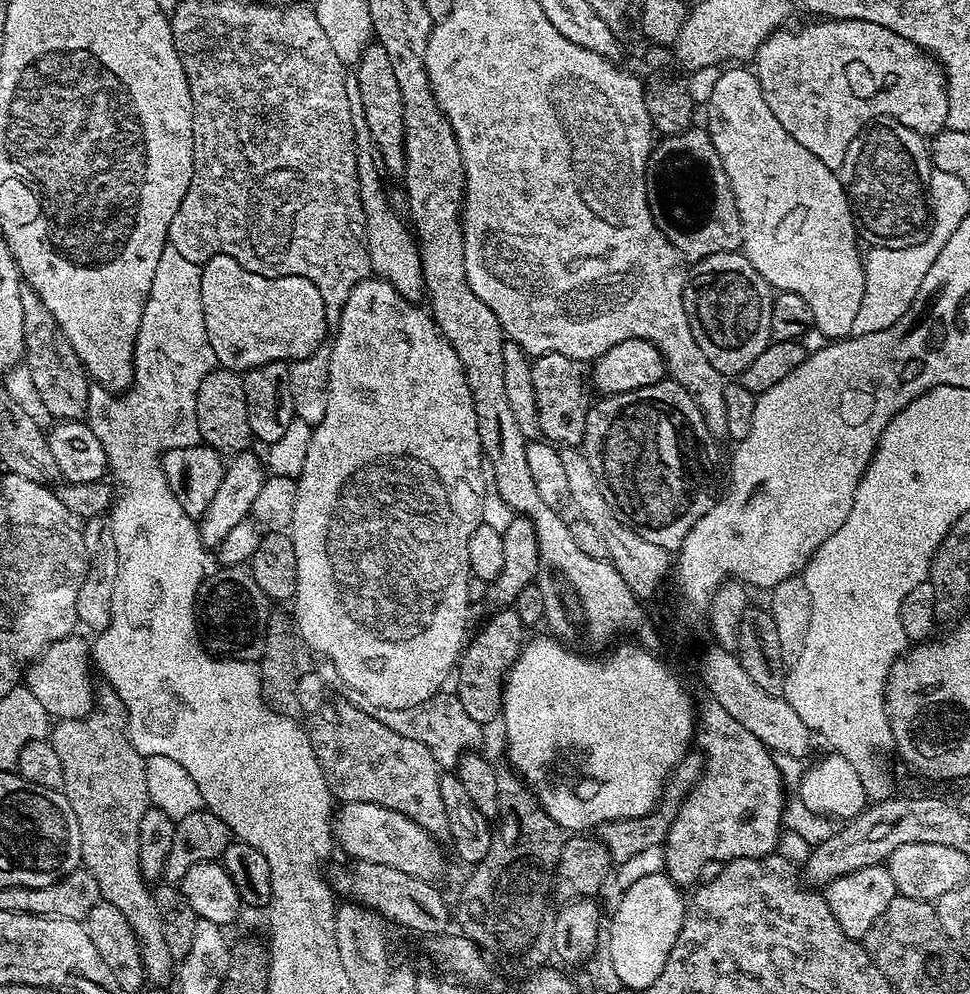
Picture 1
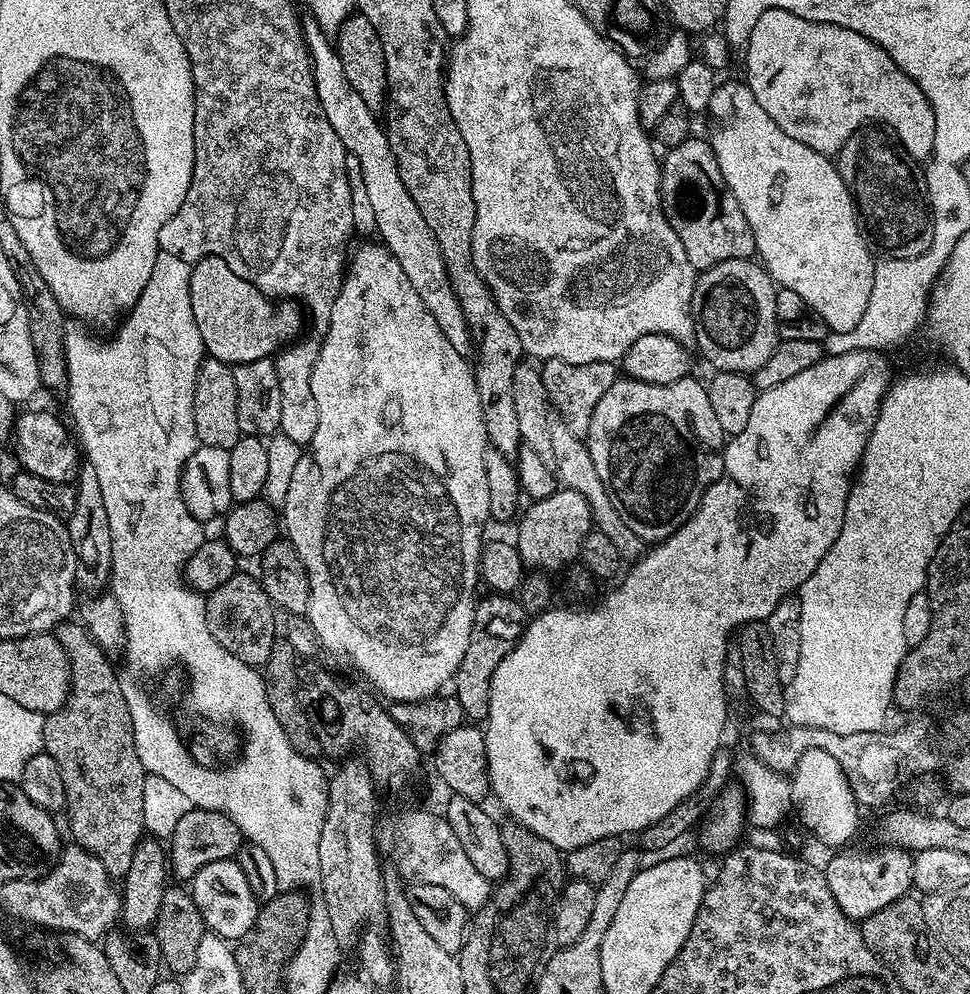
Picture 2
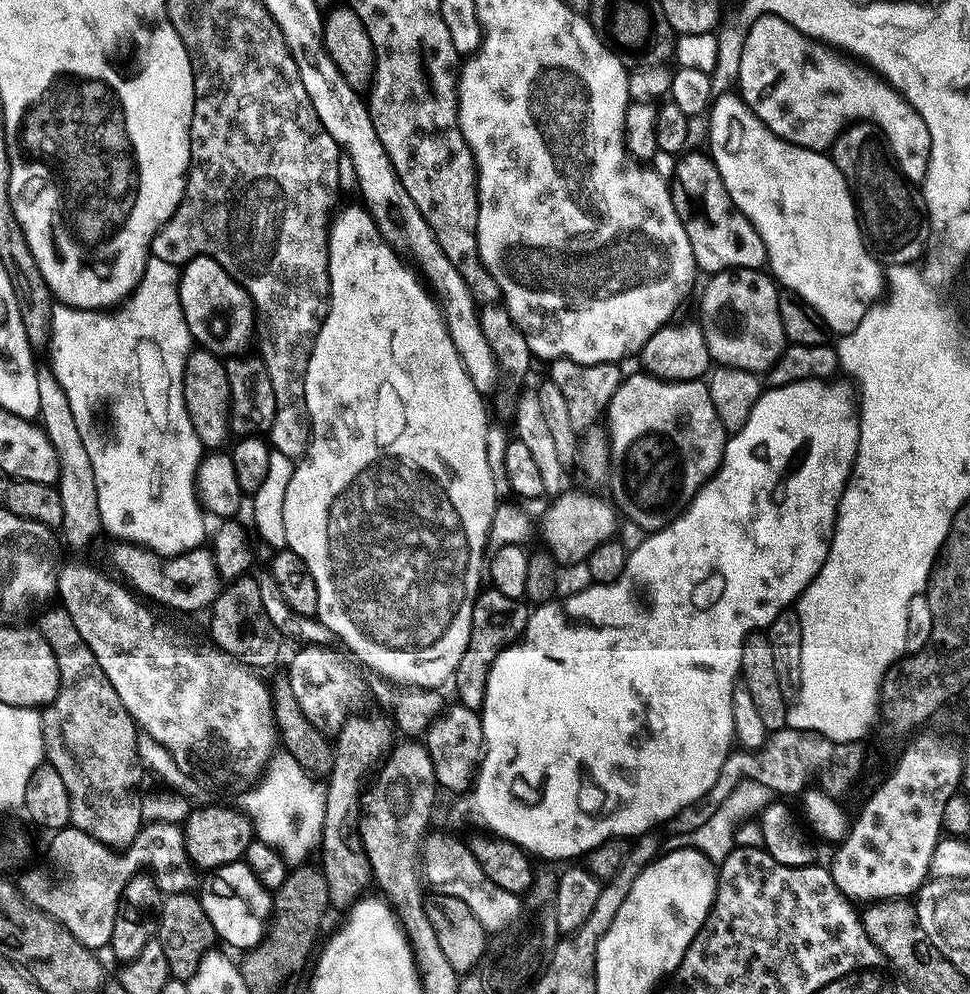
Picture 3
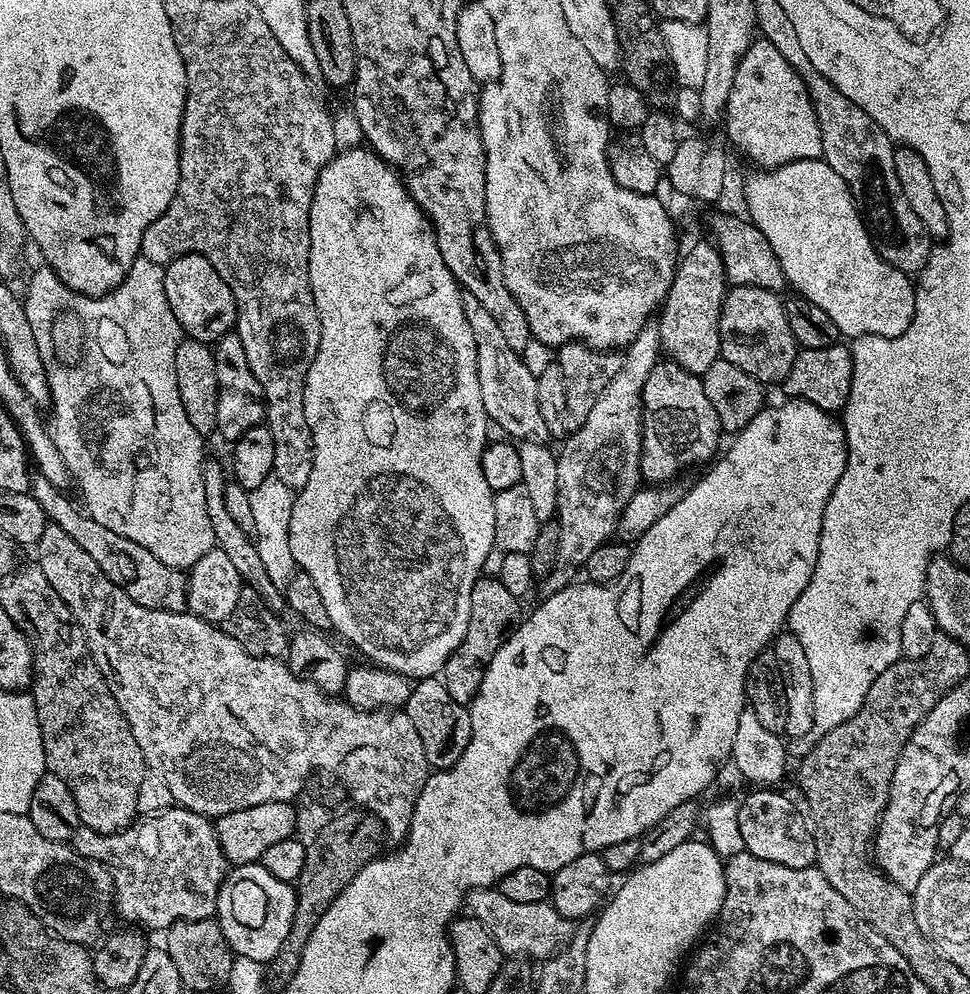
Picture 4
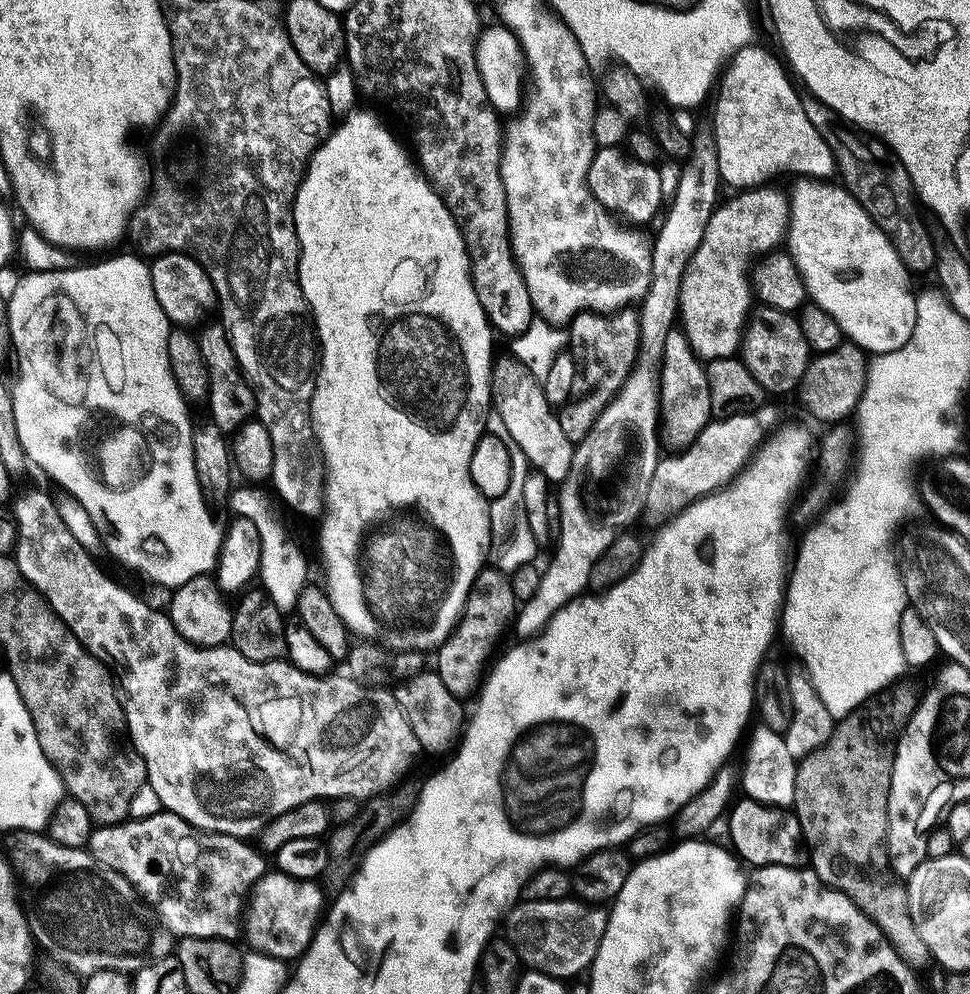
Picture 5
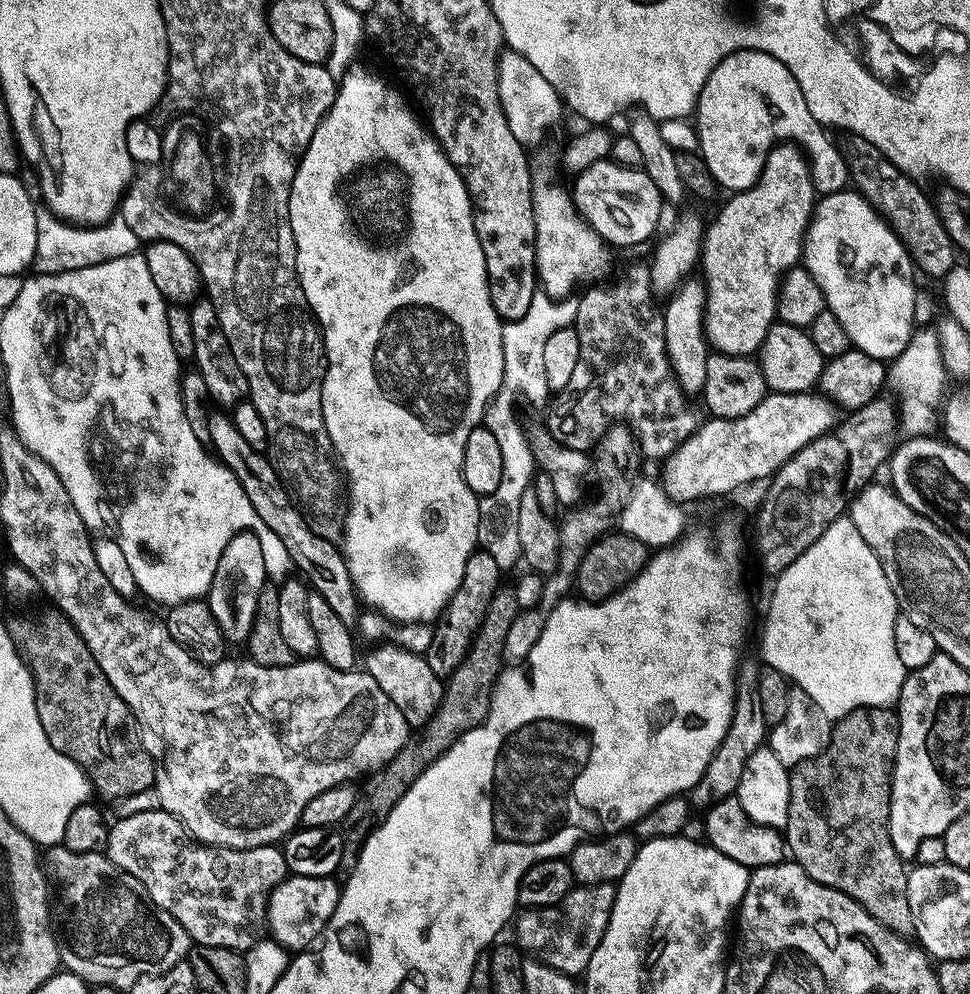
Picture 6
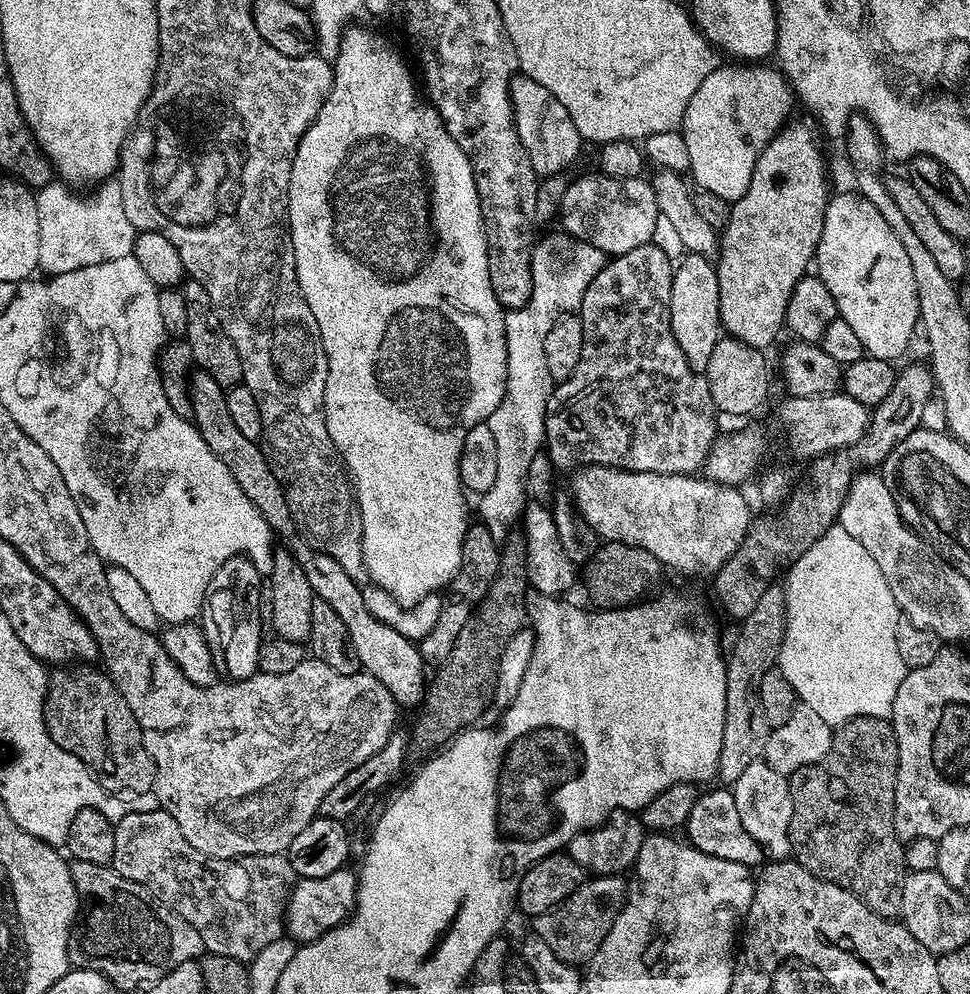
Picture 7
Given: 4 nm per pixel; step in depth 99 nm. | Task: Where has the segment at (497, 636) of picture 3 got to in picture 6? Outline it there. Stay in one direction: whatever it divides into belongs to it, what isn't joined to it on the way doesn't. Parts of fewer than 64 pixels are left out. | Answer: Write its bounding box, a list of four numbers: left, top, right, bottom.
[426,550,502,678]

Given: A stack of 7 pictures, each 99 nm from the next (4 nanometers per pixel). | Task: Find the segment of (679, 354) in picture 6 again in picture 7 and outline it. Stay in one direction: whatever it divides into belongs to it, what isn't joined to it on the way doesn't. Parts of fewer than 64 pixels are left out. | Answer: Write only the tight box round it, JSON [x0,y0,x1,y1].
[670,252,722,374]

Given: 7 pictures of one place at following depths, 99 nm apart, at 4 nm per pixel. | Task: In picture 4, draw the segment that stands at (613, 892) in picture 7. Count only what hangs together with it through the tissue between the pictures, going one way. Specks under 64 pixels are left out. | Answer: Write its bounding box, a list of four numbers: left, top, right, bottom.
[466,887,574,962]

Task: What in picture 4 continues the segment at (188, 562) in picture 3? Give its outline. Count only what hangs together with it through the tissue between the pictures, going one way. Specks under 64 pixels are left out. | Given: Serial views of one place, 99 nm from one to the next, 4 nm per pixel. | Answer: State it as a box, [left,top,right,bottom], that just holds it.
[31,475,188,612]

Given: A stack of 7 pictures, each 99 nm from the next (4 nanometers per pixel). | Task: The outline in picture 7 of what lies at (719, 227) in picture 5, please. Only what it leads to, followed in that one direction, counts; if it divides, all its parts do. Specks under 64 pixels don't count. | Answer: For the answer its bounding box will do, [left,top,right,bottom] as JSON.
[715,123,830,350]

